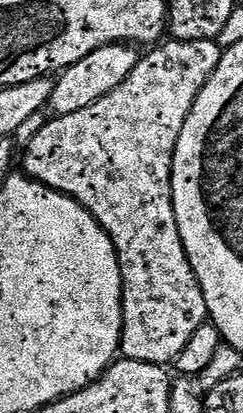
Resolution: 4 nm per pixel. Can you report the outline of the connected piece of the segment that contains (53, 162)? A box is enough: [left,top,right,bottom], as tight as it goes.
[23,39,223,367]

